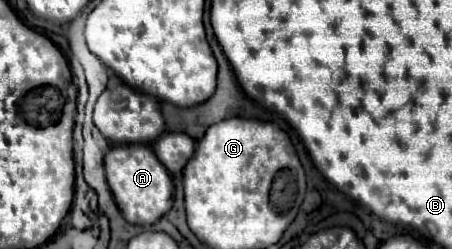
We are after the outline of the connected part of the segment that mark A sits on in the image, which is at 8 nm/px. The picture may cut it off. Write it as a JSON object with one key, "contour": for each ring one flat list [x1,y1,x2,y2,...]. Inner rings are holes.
{"contour":[[125,144,113,146,104,158,107,184,113,192,113,198,131,224,153,224,163,214,169,212,173,204,173,181,167,168,155,158,153,150,143,144]]}

